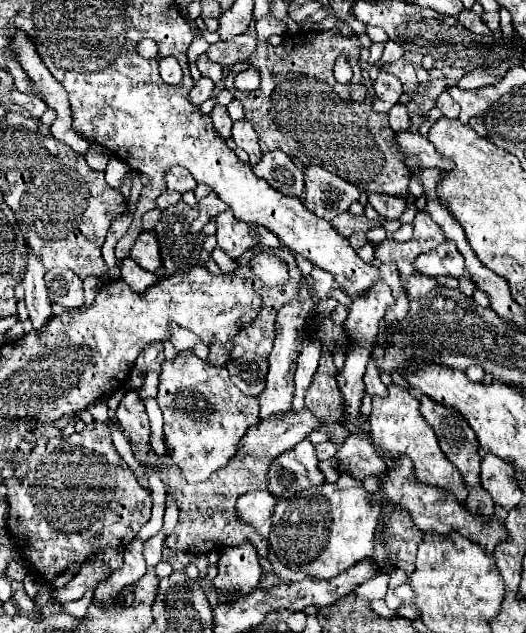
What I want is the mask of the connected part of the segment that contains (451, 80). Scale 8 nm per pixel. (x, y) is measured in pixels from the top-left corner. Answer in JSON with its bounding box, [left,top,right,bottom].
[434,60,465,87]

